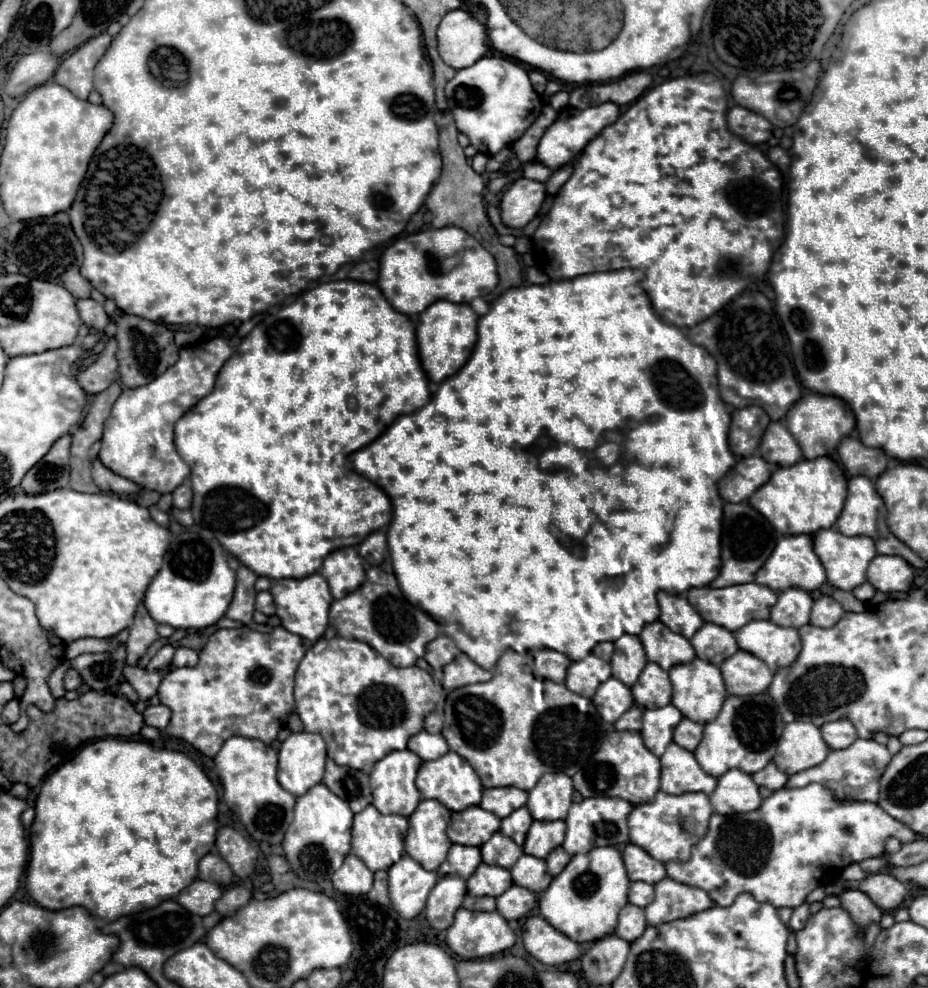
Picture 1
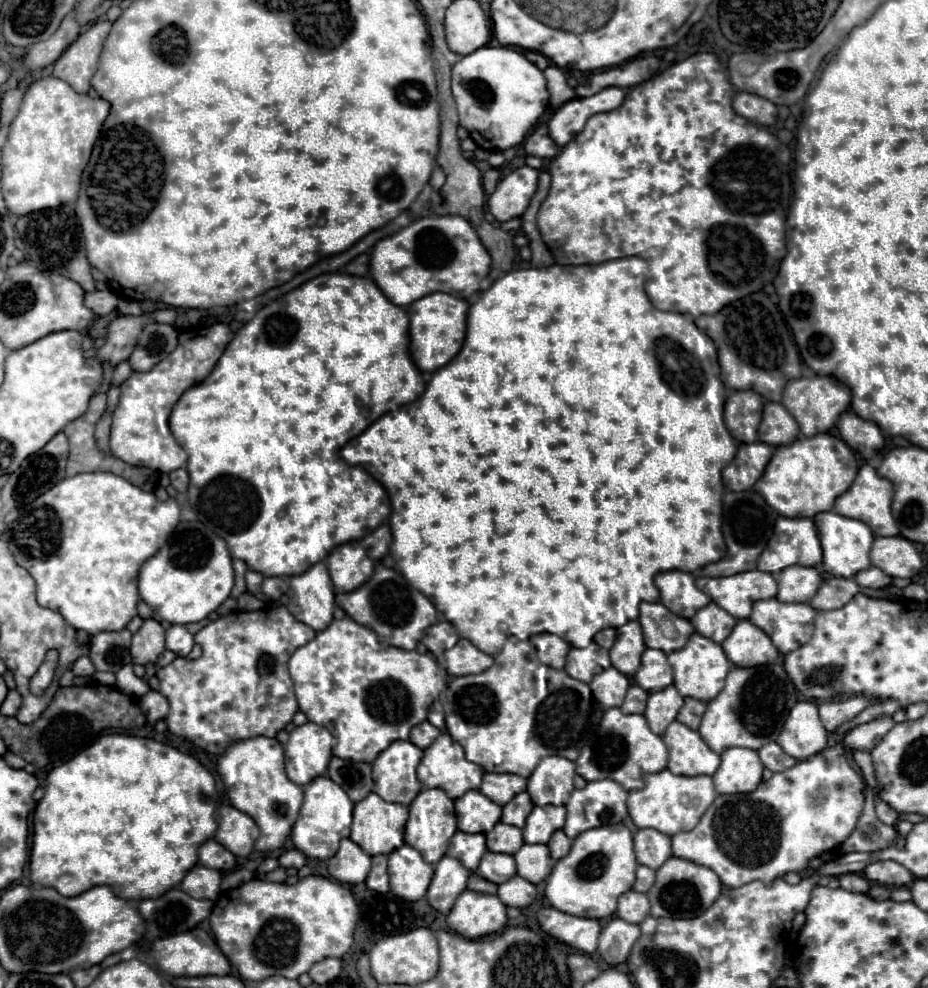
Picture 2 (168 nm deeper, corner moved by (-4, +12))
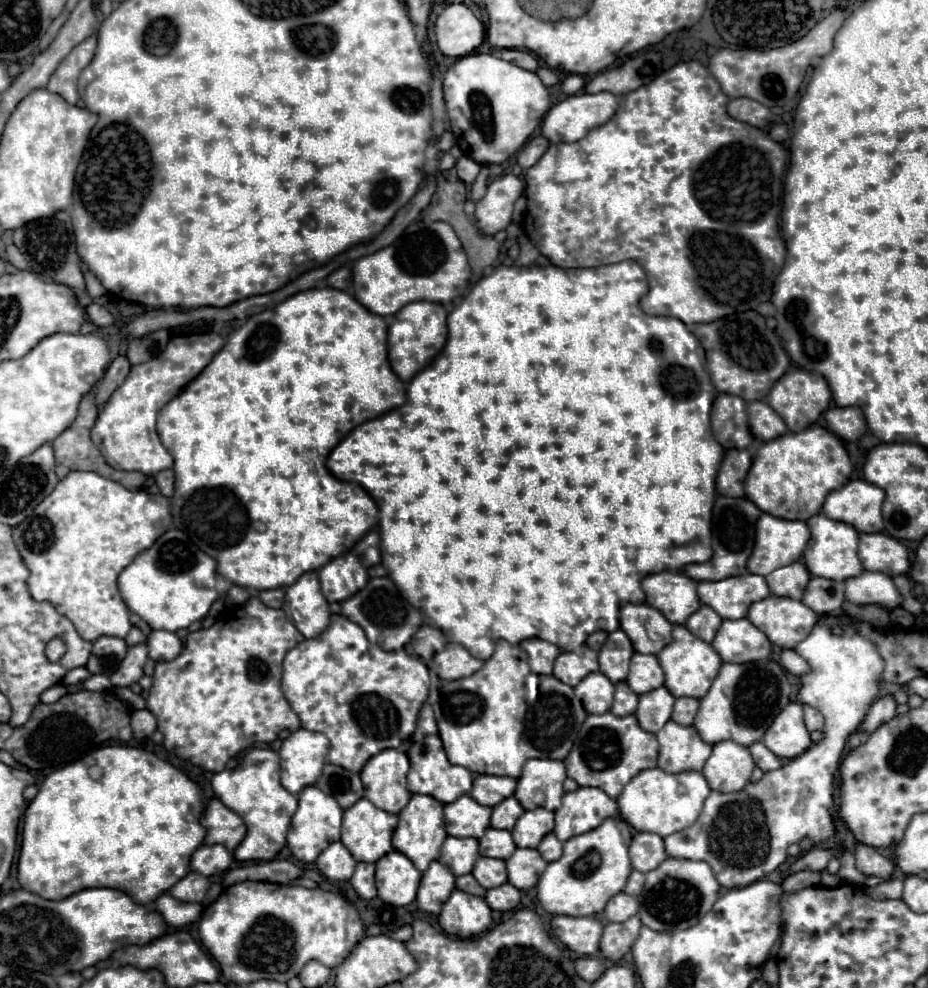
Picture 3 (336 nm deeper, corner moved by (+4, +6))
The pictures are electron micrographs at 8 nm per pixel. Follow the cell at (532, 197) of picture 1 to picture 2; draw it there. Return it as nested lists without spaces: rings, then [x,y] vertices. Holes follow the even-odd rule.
[[[522,166],[508,176],[504,176],[494,194],[488,198],[488,208],[498,222],[520,218],[536,192],[538,170]]]

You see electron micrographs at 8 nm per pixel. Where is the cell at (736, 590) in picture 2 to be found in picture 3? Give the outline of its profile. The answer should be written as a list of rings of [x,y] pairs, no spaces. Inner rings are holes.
[[[744,574],[720,582],[700,582],[698,598],[722,618],[744,618],[750,604],[770,596],[764,576]]]

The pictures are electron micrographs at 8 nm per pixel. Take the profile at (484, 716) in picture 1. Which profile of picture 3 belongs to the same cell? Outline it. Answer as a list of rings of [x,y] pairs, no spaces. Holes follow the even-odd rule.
[[[498,640],[494,654],[482,661],[484,664],[476,674],[446,682],[440,688],[442,716],[438,716],[436,722],[448,760],[468,768],[474,774],[494,774],[508,778],[518,778],[524,762],[530,758],[564,760],[568,750],[572,750],[568,748],[568,742],[572,746],[570,736],[576,724],[578,700],[574,696],[574,688],[560,682],[553,674],[534,674],[528,664],[528,654],[520,644]]]

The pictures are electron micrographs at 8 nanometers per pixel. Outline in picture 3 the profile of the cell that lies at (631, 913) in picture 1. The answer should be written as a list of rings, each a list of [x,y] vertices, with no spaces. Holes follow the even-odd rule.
[[[620,892],[614,898],[610,898],[610,902],[606,904],[604,916],[608,922],[626,922],[636,912],[638,912],[638,900],[634,896]]]

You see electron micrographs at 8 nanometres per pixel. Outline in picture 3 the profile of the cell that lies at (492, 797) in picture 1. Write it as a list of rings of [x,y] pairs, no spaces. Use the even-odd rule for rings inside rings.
[[[476,776],[470,796],[480,802],[482,806],[496,806],[504,798],[512,796],[516,790],[514,778],[502,778],[502,776]]]

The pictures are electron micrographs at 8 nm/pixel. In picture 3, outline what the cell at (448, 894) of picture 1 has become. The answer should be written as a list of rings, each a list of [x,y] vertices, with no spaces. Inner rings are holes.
[[[432,862],[430,868],[422,874],[422,882],[418,888],[418,908],[428,914],[440,914],[448,894],[454,890],[456,876],[440,862]]]

